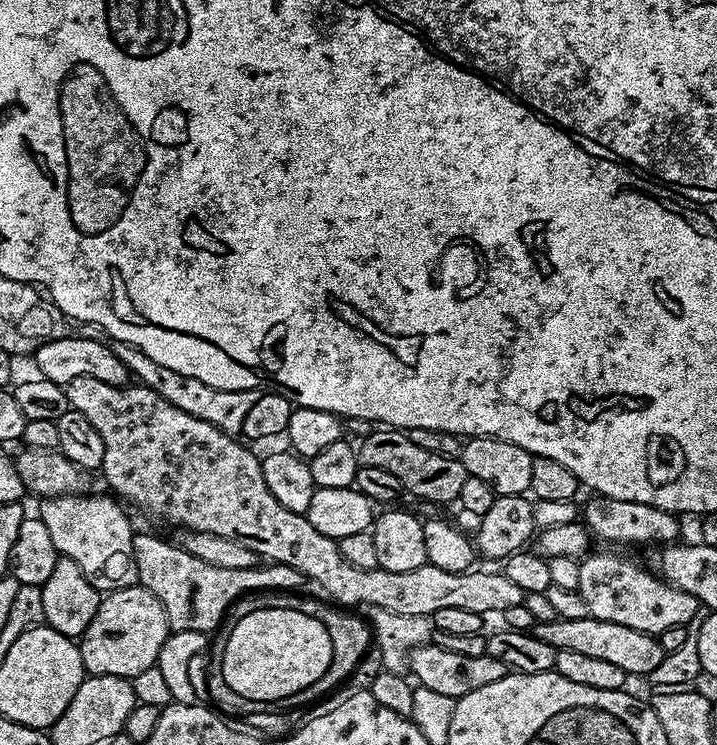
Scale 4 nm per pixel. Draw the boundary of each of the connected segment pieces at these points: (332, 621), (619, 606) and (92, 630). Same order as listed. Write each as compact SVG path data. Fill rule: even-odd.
M258 590L234 600L232 606L228 608L224 619L221 621L221 625L213 635L208 651L208 659L210 658L212 667L218 668L221 664L222 654L226 650L227 639L230 638L230 631L247 614L254 614L254 610L292 609L298 610L302 614L310 614L310 618L318 618L318 622L322 622L322 626L326 626L326 630L330 634L330 666L327 667L326 674L321 676L317 682L314 682L313 686L308 686L306 690L299 691L298 694L279 701L281 705L289 706L302 706L303 704L315 703L319 701L318 698L320 696L334 689L340 682L344 681L345 683L351 677L353 670L356 669L356 664L366 654L366 650L374 640L373 631L364 616L352 610L345 610L340 606L333 606L323 599L320 599L320 601L315 600L312 596L295 596L296 594L292 590Z
M596 552L580 560L578 590L586 598L588 614L602 622L618 622L618 626L630 626L630 630L642 630L658 634L670 630L670 626L688 626L697 619L696 599L674 586L670 586L647 567L623 560L612 552Z
M143 586L119 588L101 599L98 610L78 643L88 676L131 678L155 665L162 642L170 635L166 610L158 597Z

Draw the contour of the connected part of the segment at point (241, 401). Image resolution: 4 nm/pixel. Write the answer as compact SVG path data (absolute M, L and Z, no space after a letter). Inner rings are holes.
M109 339L107 341L110 354L119 358L128 368L129 373L144 387L162 394L170 406L178 406L178 410L186 410L186 414L194 414L194 418L202 418L202 422L210 422L210 426L218 426L228 436L239 437L242 433L242 422L246 422L246 414L258 403L262 395L261 389L222 390L214 386L206 386L206 382L198 382L198 378L190 378L190 374L178 374L178 370L170 370L162 366L162 362L154 362L142 350L130 346L130 342Z

